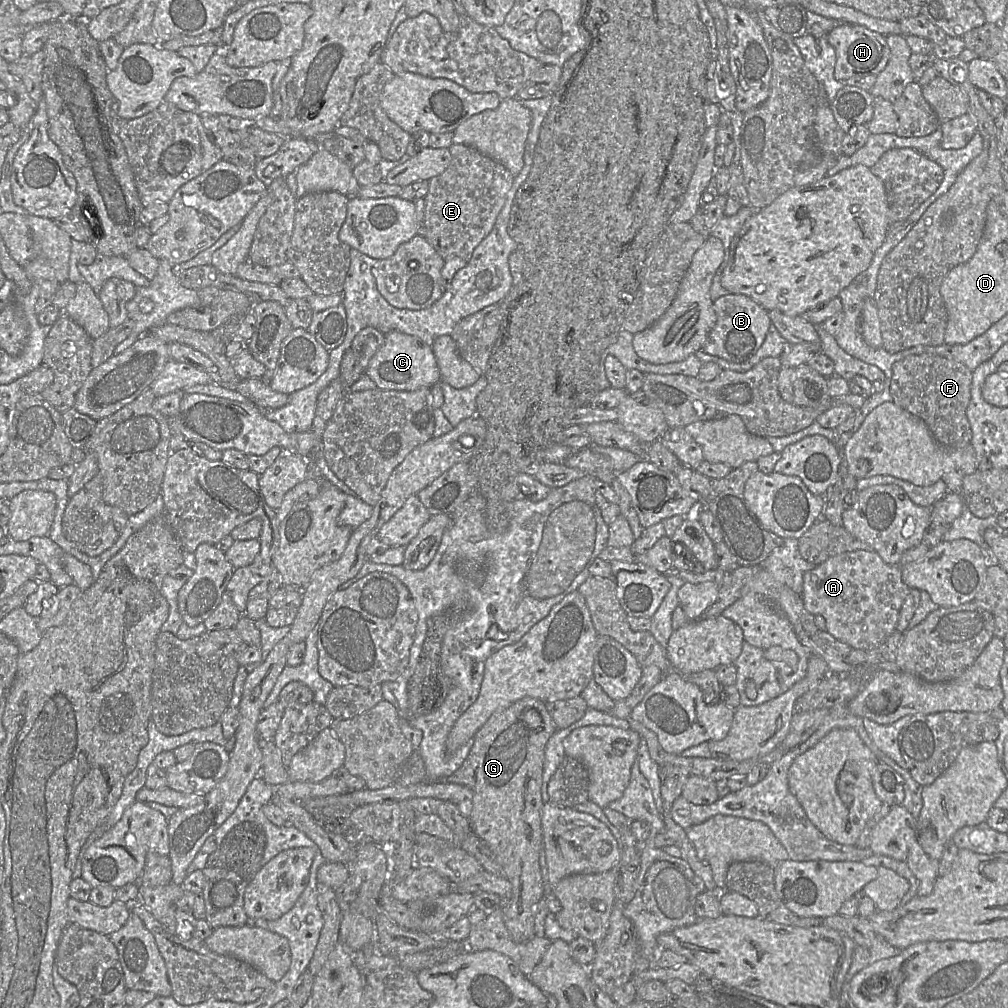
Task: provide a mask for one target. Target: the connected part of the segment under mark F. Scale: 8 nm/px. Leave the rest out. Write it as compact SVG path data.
M932 354L910 355L892 366L892 402L922 419L935 441L945 448L961 449L971 444L966 415L971 399L972 371L954 360Z

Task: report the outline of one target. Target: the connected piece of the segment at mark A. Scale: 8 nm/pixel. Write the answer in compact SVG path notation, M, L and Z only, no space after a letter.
M858 550L832 556L826 561L816 565L813 569L806 571L803 575L801 598L803 600L805 609L809 613L811 613L813 616L821 615L825 619L825 630L834 638L848 644L854 649L871 651L878 648L896 630L900 609L910 590L911 588L909 588L902 580L902 569L900 565L890 565L885 563L875 551Z

